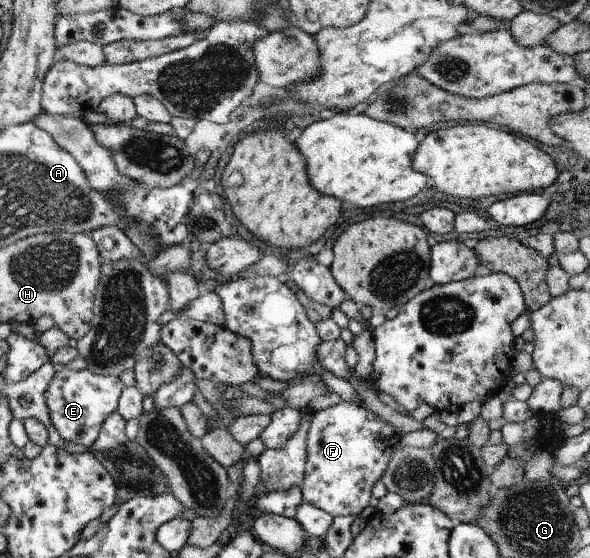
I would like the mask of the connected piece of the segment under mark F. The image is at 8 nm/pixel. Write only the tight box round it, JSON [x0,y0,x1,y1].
[300,400,403,516]

